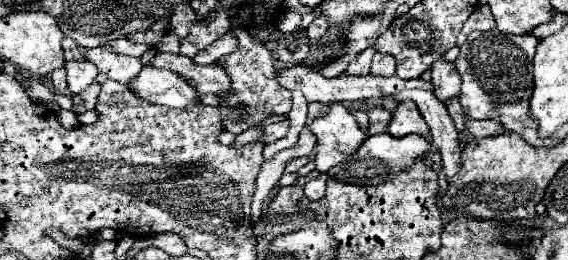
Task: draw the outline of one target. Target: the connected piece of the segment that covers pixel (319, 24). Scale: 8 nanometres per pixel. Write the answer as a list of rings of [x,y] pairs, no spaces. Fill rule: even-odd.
[[[318,16],[310,26],[308,26],[308,36],[312,38],[312,40],[320,40],[326,32],[328,32],[328,28],[330,28],[330,22],[324,18],[324,16]]]

